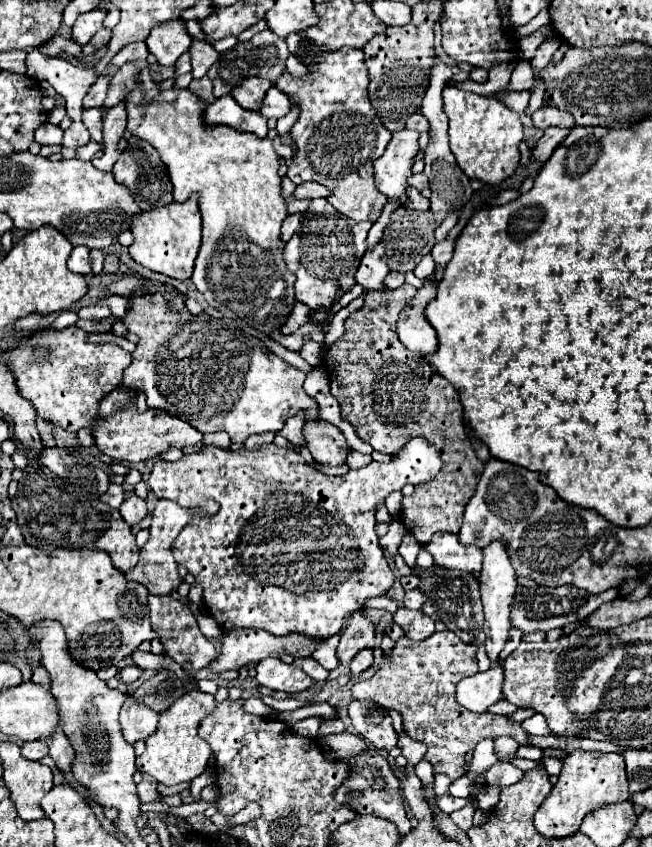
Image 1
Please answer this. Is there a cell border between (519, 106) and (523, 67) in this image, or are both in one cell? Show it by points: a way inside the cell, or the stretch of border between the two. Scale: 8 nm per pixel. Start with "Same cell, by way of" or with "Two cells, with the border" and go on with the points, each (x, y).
Two cells, with the border (499, 93), (512, 94), (521, 91), (530, 93)

